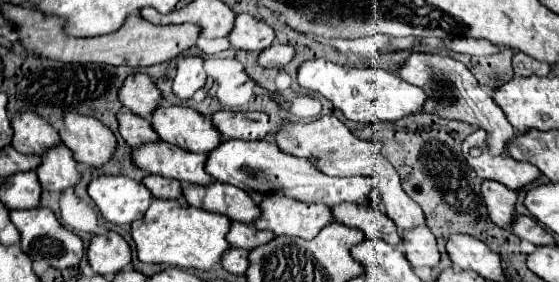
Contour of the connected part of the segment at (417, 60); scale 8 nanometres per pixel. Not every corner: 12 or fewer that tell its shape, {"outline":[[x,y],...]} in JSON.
{"outline":[[408,51],[396,69],[424,89],[422,113],[486,131],[472,153],[504,155],[516,131],[466,65]]}

